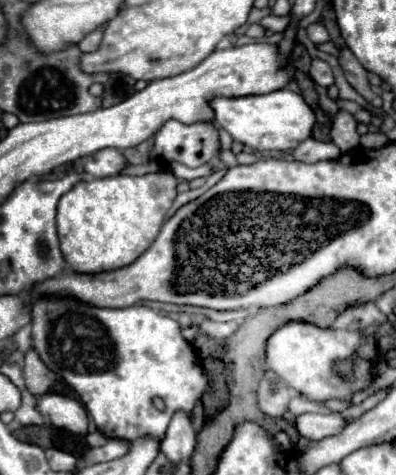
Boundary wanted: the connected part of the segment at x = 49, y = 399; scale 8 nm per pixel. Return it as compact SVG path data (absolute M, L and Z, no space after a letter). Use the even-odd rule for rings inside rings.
M46 392L36 398L36 410L50 418L56 428L84 436L88 432L88 414L84 406L68 396Z

